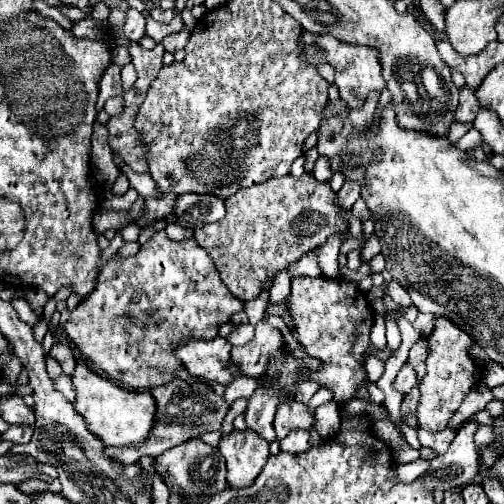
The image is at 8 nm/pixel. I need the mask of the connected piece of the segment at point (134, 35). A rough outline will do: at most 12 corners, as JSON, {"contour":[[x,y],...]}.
{"contour":[[130,7],[122,25],[124,35],[138,42],[146,34],[142,11]]}

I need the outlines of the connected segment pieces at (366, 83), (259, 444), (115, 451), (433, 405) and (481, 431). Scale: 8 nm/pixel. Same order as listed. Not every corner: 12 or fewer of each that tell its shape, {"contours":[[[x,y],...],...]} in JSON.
{"contours":[[[318,37],[340,97],[362,109],[384,91],[378,49]],[[234,429],[218,443],[230,487],[248,487],[270,455],[252,429]],[[204,385],[154,387],[158,427],[142,447],[106,447],[120,463],[218,431],[228,411]],[[446,317],[426,337],[418,425],[446,427],[482,369]],[[478,425],[474,433],[474,443],[482,447],[482,443],[492,443],[494,433],[488,425]]]}

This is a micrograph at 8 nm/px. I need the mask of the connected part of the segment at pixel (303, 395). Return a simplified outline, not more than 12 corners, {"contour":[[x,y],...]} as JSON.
{"contour":[[303,380],[295,400],[306,404],[319,388],[317,382]]}

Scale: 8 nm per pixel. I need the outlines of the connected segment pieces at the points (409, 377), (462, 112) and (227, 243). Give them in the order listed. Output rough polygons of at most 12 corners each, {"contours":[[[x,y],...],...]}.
{"contours":[[[404,365],[394,379],[394,389],[406,395],[416,385],[416,371]],[[468,85],[460,89],[456,121],[472,121],[480,109]],[[314,175],[268,179],[196,229],[244,301],[342,235],[338,195]]]}

